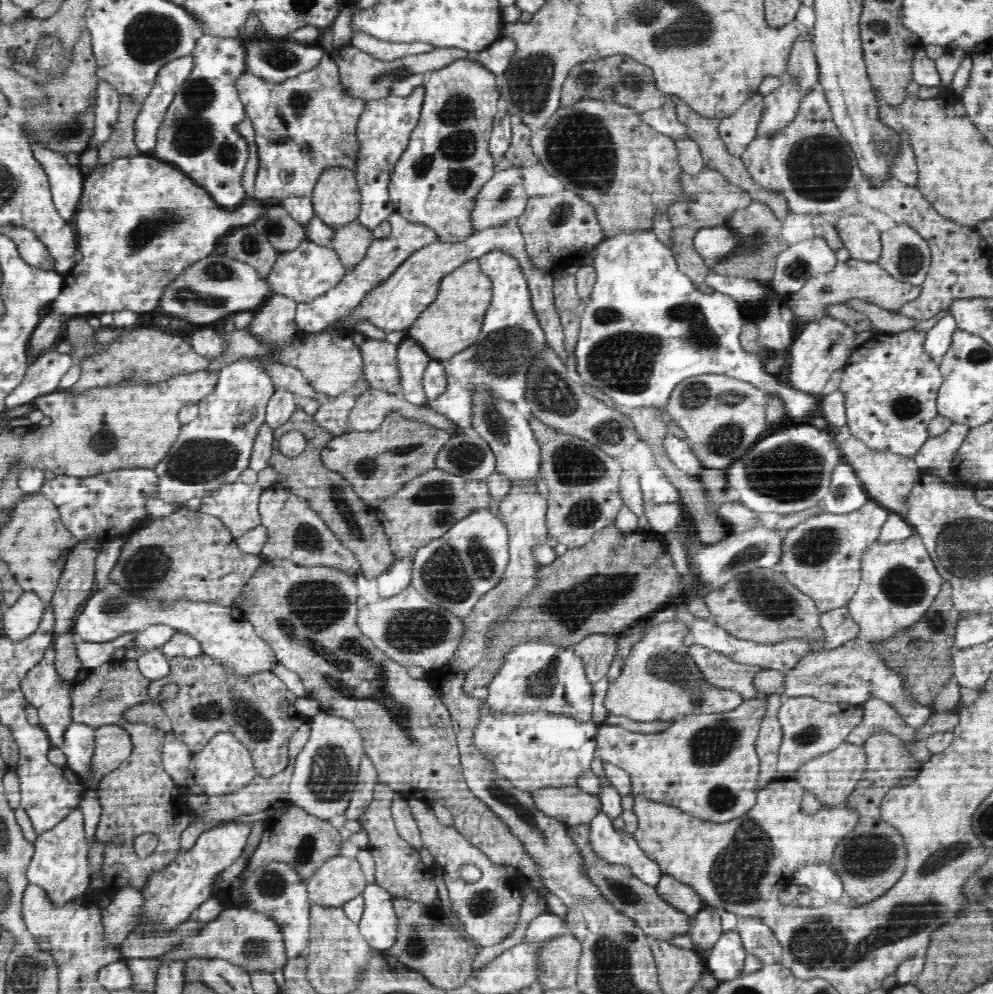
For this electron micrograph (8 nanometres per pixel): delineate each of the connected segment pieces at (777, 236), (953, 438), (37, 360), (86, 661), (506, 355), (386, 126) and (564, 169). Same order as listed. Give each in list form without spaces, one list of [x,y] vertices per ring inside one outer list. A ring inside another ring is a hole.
[[[752,201],[746,208],[734,211],[726,224],[739,235],[738,250],[724,260],[707,259],[706,265],[709,270],[720,276],[741,276],[748,280],[757,280],[764,286],[770,284],[775,273],[776,257],[789,246],[782,236],[782,220],[767,204]]]
[[[953,423],[942,435],[928,438],[913,460],[921,470],[934,468],[937,476],[949,479],[954,456],[970,432],[970,427]]]
[[[54,349],[38,356],[30,353],[29,358],[24,380],[5,399],[6,410],[31,403],[34,398],[60,390],[60,379],[75,361],[69,354],[61,354]]]
[[[136,631],[119,636],[108,642],[88,642],[77,639],[76,654],[85,669],[92,670],[99,668],[102,664],[112,662],[112,654],[118,648],[129,649],[136,638]]]
[[[503,250],[486,252],[477,259],[480,270],[492,281],[492,300],[486,311],[481,333],[476,342],[443,364],[448,388],[446,394],[428,399],[425,404],[460,427],[463,433],[473,430],[473,396],[470,389],[482,386],[491,389],[496,397],[504,398],[515,406],[525,400],[528,366],[546,345],[544,329],[540,327],[536,311],[532,308],[529,286],[526,286],[518,261]]]
[[[425,85],[414,88],[410,96],[386,96],[384,100],[366,100],[364,112],[356,126],[357,158],[356,180],[361,193],[361,209],[357,221],[366,228],[373,229],[395,211],[391,203],[388,186],[395,164],[408,146],[411,132],[418,124],[423,100]]]
[[[582,99],[572,106],[560,106],[544,128],[532,133],[531,147],[548,174],[557,176],[565,190],[580,195],[596,209],[606,237],[622,232],[648,232],[653,228],[656,210],[670,208],[682,192],[680,174],[684,167],[673,137],[656,132],[638,112],[624,105]]]

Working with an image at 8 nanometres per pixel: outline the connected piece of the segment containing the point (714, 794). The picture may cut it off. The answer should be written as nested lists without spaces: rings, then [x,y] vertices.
[[[757,692],[730,712],[684,716],[658,733],[632,732],[604,722],[598,725],[596,734],[598,756],[630,775],[632,798],[644,796],[702,820],[734,820],[756,804],[760,790],[755,742],[769,696]]]

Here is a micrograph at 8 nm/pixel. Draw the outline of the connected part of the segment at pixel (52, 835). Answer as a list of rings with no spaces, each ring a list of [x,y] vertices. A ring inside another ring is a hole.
[[[80,807],[72,809],[54,828],[42,832],[35,840],[35,851],[28,866],[28,883],[38,885],[48,892],[56,906],[66,905],[89,888],[91,873],[88,867],[87,833]]]

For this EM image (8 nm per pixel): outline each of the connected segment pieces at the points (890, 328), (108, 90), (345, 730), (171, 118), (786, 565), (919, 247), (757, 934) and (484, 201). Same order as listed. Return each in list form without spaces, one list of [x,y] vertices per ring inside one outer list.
[[[848,300],[846,306],[863,312],[871,320],[871,324],[876,327],[877,333],[897,333],[912,329],[918,324],[913,318],[904,316],[901,312],[892,312],[885,308],[880,308],[870,302],[863,300]]]
[[[107,82],[97,85],[95,102],[95,125],[88,148],[98,149],[109,136],[116,124],[121,97]]]
[[[326,712],[310,718],[308,742],[296,757],[291,778],[290,801],[319,819],[331,819],[345,814],[358,784],[363,738],[359,728],[344,717]]]
[[[203,34],[191,56],[194,59],[194,68],[182,84],[182,88],[176,92],[172,104],[164,115],[162,126],[157,132],[157,143],[151,155],[190,177],[196,184],[204,188],[212,200],[220,204],[220,207],[234,208],[248,199],[241,183],[245,164],[248,162],[248,143],[237,129],[237,126],[247,118],[244,103],[240,102],[236,90],[236,80],[246,73],[244,46],[236,38]]]
[[[869,500],[852,512],[832,514],[824,510],[812,515],[786,531],[782,559],[773,569],[784,574],[800,592],[811,596],[821,613],[847,606],[861,583],[861,554],[866,546],[877,540],[890,512]]]
[[[896,225],[880,235],[882,250],[877,263],[897,281],[921,286],[931,266],[928,241],[908,225]]]
[[[741,917],[736,931],[744,941],[748,954],[754,954],[764,966],[780,962],[782,947],[771,928],[764,925],[760,919]]]
[[[511,165],[492,175],[480,190],[471,212],[474,232],[506,224],[511,218],[519,217],[526,208],[528,198],[519,165]]]

